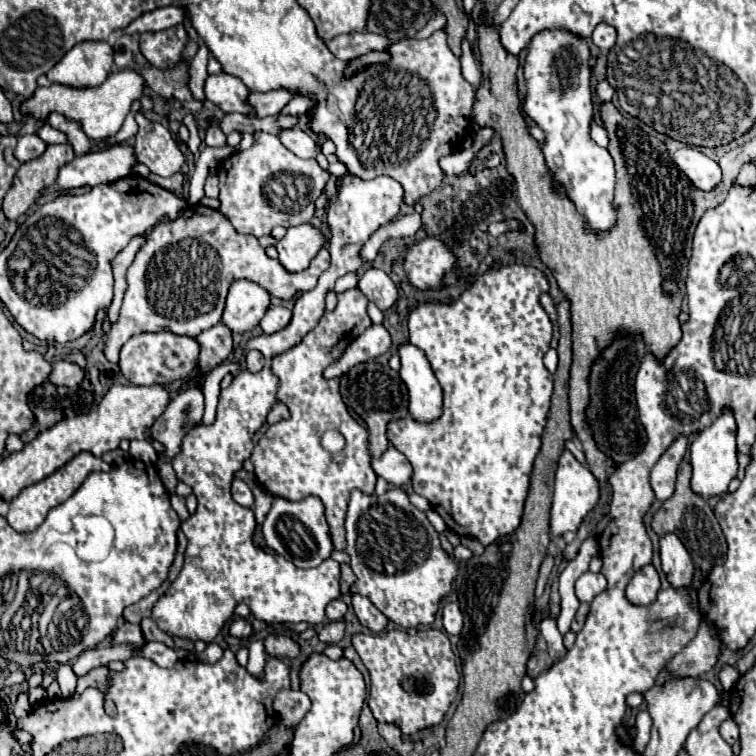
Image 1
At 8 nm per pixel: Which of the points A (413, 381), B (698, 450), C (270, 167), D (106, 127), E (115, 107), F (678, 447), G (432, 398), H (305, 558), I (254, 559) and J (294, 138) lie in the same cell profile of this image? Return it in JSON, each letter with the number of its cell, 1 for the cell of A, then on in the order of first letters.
{"A":1,"B":2,"C":3,"D":4,"E":4,"F":5,"G":1,"H":6,"I":7,"J":8}

